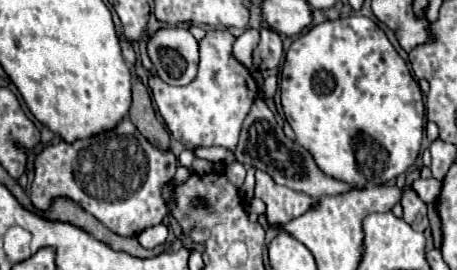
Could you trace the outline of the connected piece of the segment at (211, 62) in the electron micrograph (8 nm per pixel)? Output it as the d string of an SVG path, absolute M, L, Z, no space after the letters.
M209 29L199 41L199 71L187 87L171 87L157 75L149 75L149 87L157 109L169 133L187 149L221 145L227 149L237 147L241 123L247 117L255 97L257 83L251 73L235 59L231 47L235 37L227 29Z

